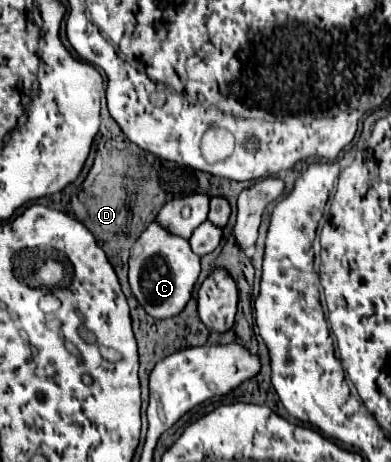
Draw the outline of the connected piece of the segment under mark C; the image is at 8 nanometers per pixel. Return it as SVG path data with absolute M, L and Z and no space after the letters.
M149 224L137 238L129 256L129 286L143 310L155 318L165 320L177 316L189 302L193 286L199 278L199 256L193 254L189 242L167 234L159 224Z

